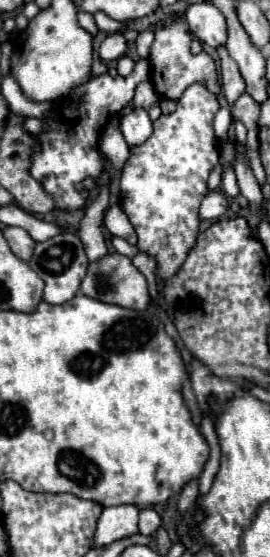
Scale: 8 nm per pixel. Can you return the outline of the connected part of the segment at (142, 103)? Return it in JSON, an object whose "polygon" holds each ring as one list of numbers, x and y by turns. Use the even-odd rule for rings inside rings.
{"polygon":[[144,82,144,84,140,84,140,88,136,88,136,96,134,96,132,104,134,104,134,108,148,110,154,104,158,104,158,100,160,100,160,96,156,94,152,82]]}

